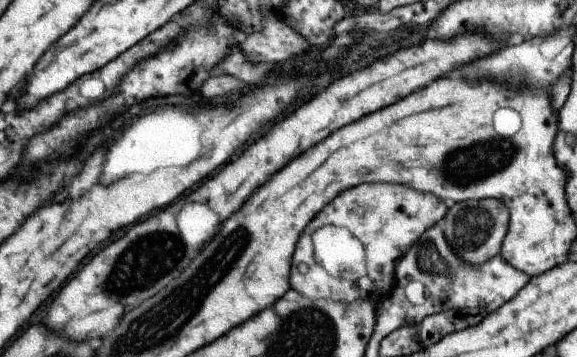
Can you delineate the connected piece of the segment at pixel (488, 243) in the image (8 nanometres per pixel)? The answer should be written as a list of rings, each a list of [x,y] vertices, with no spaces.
[[[485,198],[479,201],[465,200],[454,203],[441,220],[444,221],[443,235],[449,251],[463,263],[478,266],[490,257],[499,255],[502,239],[507,233],[509,214],[500,201]]]

